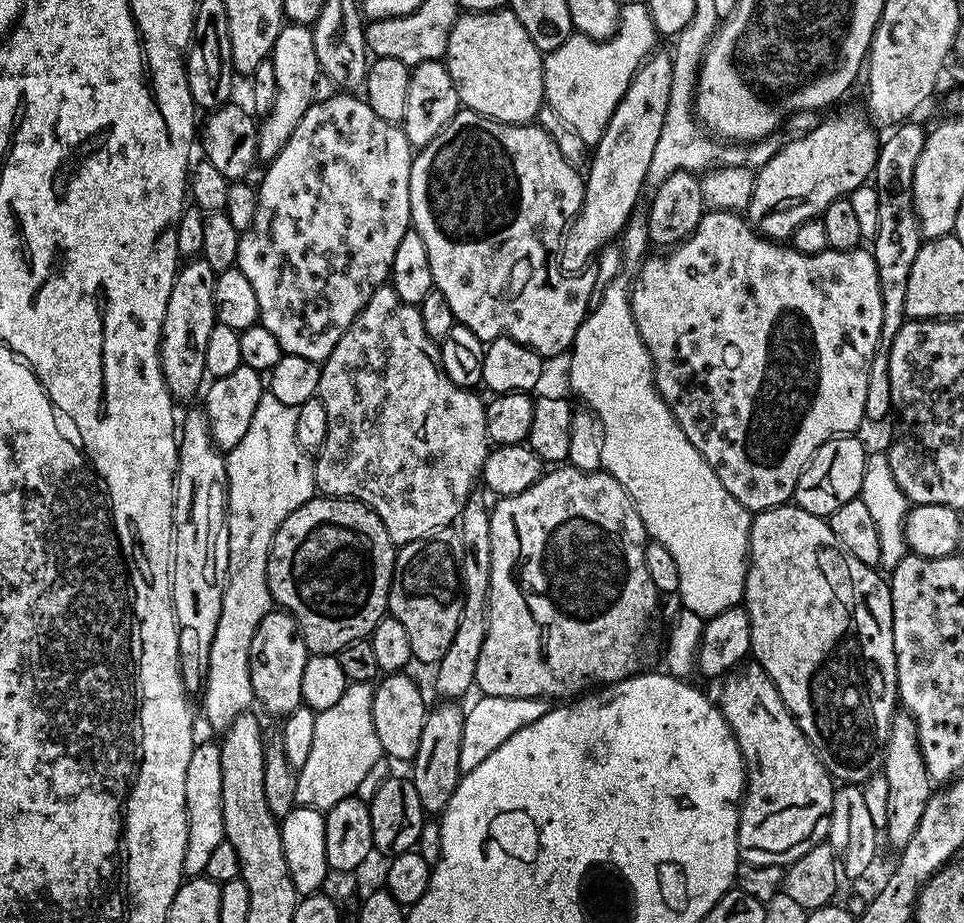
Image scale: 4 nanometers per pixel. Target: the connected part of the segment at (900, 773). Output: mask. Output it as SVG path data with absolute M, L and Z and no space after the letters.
M903 710L897 711L892 718L888 741L884 743L882 774L888 783L888 813L882 832L888 835L896 850L903 850L906 842L914 838L914 830L918 830L918 822L922 822L922 810L926 810L926 802L934 791L934 782L928 777L926 762L918 746L916 723L911 714Z

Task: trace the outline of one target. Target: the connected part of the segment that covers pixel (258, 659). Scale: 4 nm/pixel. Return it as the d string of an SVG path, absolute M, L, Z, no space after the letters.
M283 610L267 612L254 630L254 642L250 642L250 686L255 703L272 716L290 715L302 704L302 674L309 655L296 619Z

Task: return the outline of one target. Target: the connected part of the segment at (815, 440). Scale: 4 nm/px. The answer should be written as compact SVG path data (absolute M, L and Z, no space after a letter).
M705 211L694 231L665 256L649 255L632 283L632 313L634 326L642 334L642 342L656 370L656 388L666 406L674 414L682 434L694 442L694 450L710 462L714 474L742 502L742 506L755 514L779 504L787 504L796 495L798 478L814 458L818 446L830 438L852 434L859 424L865 423L866 382L870 362L876 353L878 338L882 334L882 290L878 282L878 266L867 247L850 250L829 250L818 254L802 254L784 242L768 240L760 235L743 215L735 211Z

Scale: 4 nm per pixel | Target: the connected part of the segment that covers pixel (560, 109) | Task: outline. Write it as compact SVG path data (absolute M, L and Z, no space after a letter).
M643 3L627 4L620 9L620 24L616 33L609 40L591 40L588 36L573 34L558 46L558 50L544 56L544 98L547 107L553 108L560 115L560 120L587 146L595 146L602 138L610 118L616 113L622 94L632 81L632 75L640 69L641 64L653 55L652 48L658 41L658 33Z

